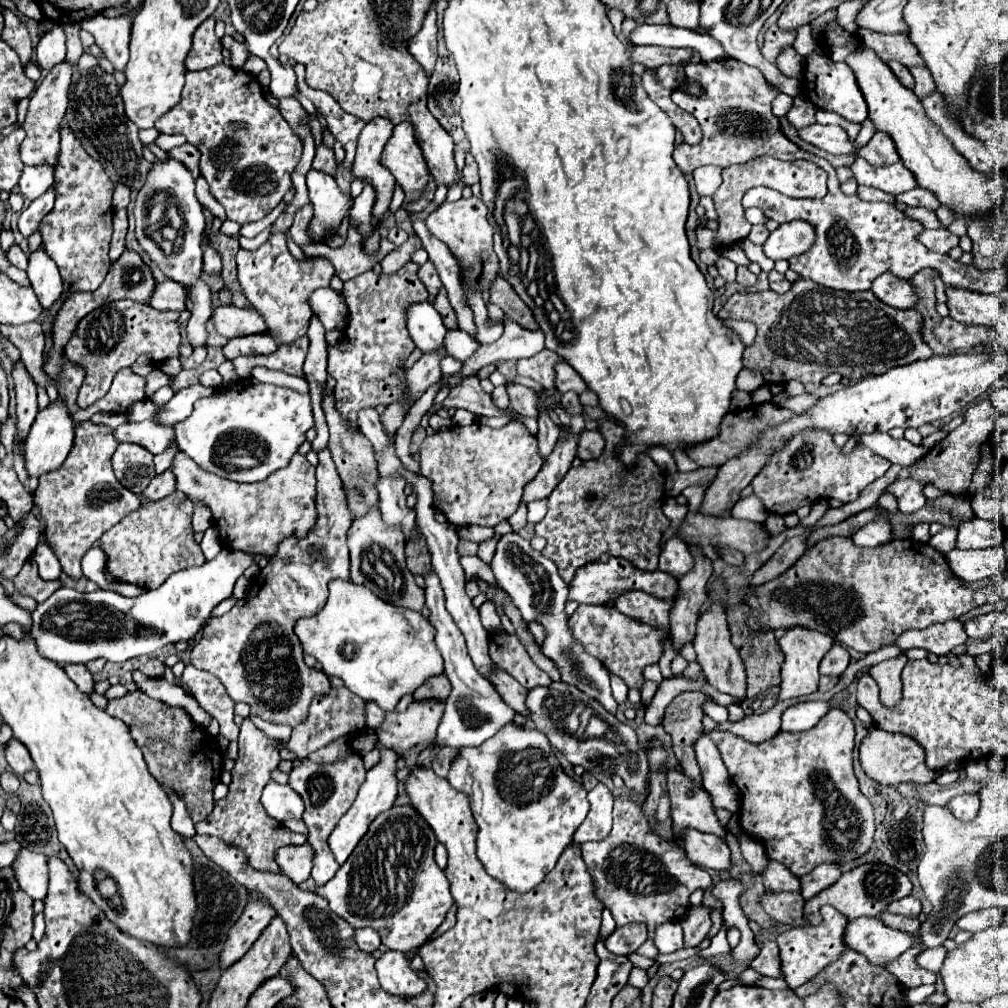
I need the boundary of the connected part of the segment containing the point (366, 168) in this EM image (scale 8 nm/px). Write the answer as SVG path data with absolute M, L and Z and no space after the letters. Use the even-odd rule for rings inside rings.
M378 116L366 122L364 130L358 136L358 152L352 166L352 174L358 178L366 178L370 180L370 184L374 184L376 190L376 202L372 210L374 216L382 216L388 210L396 184L390 170L380 162L382 150L386 146L386 140L390 138L392 128L394 124L390 120Z

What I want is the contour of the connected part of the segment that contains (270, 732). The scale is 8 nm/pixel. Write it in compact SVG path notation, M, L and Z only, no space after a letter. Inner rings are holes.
M250 715L252 722L256 725L258 729L264 732L267 736L280 739L283 741L289 740L292 728L286 725L277 725L265 720L262 720L260 717Z

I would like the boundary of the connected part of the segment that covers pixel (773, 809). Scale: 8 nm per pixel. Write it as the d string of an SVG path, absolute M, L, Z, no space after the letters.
M832 706L814 728L798 734L778 732L774 738L758 744L738 738L728 730L718 730L718 724L708 716L704 718L704 730L720 750L728 774L740 790L740 824L746 834L770 842L768 858L782 862L796 876L804 876L824 862L838 862L844 866L846 862L860 858L872 846L874 812L868 798L860 792L852 770L854 720L846 710Z

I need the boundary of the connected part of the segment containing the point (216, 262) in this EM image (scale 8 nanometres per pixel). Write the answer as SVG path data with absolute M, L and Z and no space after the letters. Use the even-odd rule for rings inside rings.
M202 246L202 248L204 248L204 270L208 274L220 274L220 268L222 268L220 254L210 246Z

